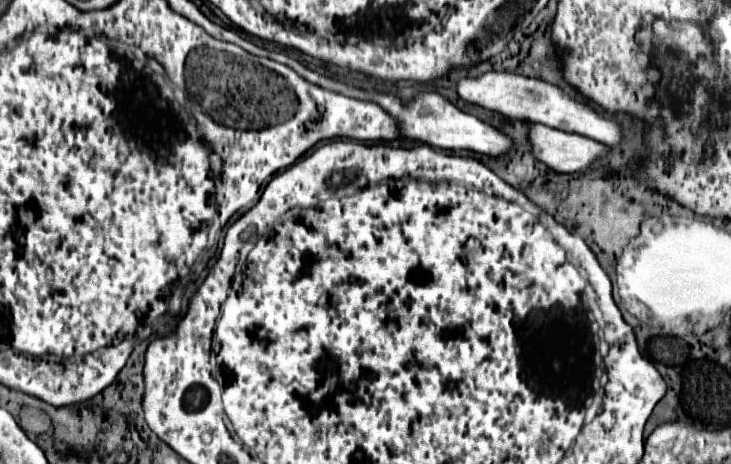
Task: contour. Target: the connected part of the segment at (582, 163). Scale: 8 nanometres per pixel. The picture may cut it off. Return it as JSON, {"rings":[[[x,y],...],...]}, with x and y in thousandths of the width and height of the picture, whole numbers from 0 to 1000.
{"rings":[[[726,265],[724,274],[726,330],[762,373],[789,373],[806,360],[817,338],[830,330],[830,317],[789,287],[773,287],[748,269]]]}

